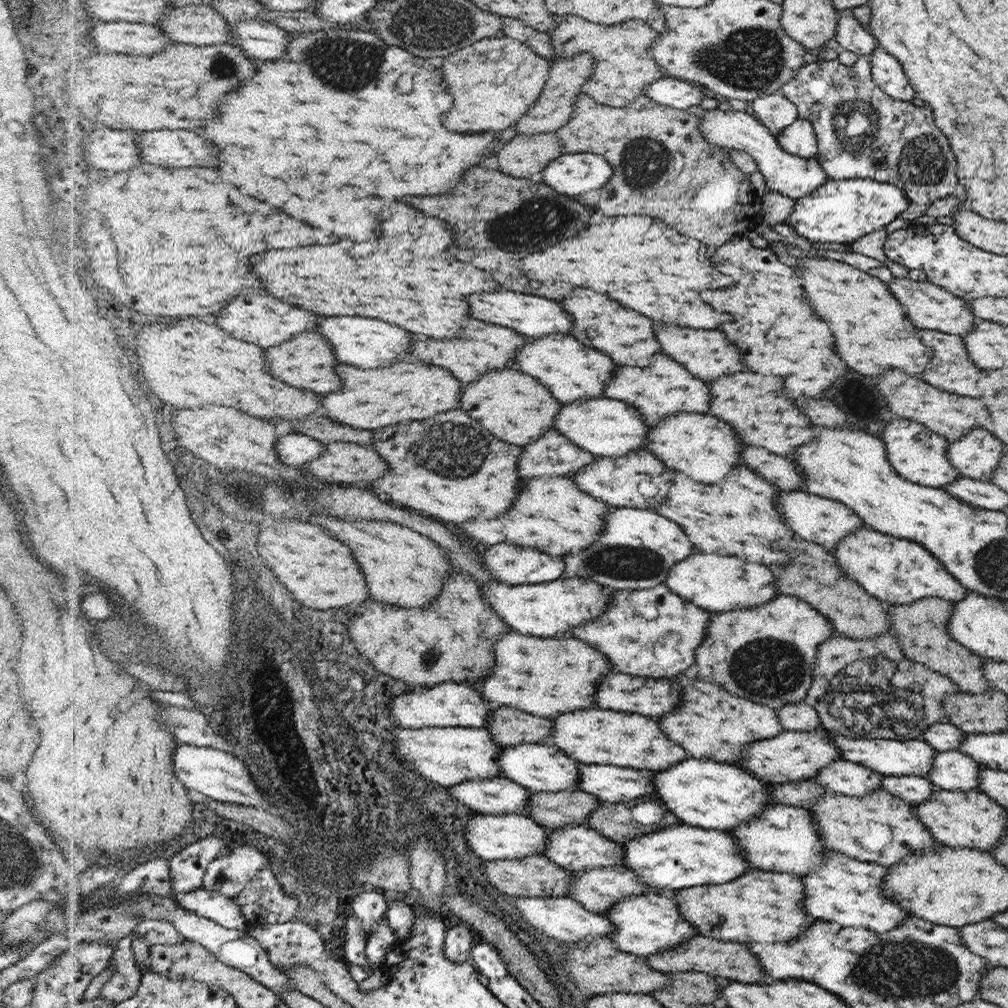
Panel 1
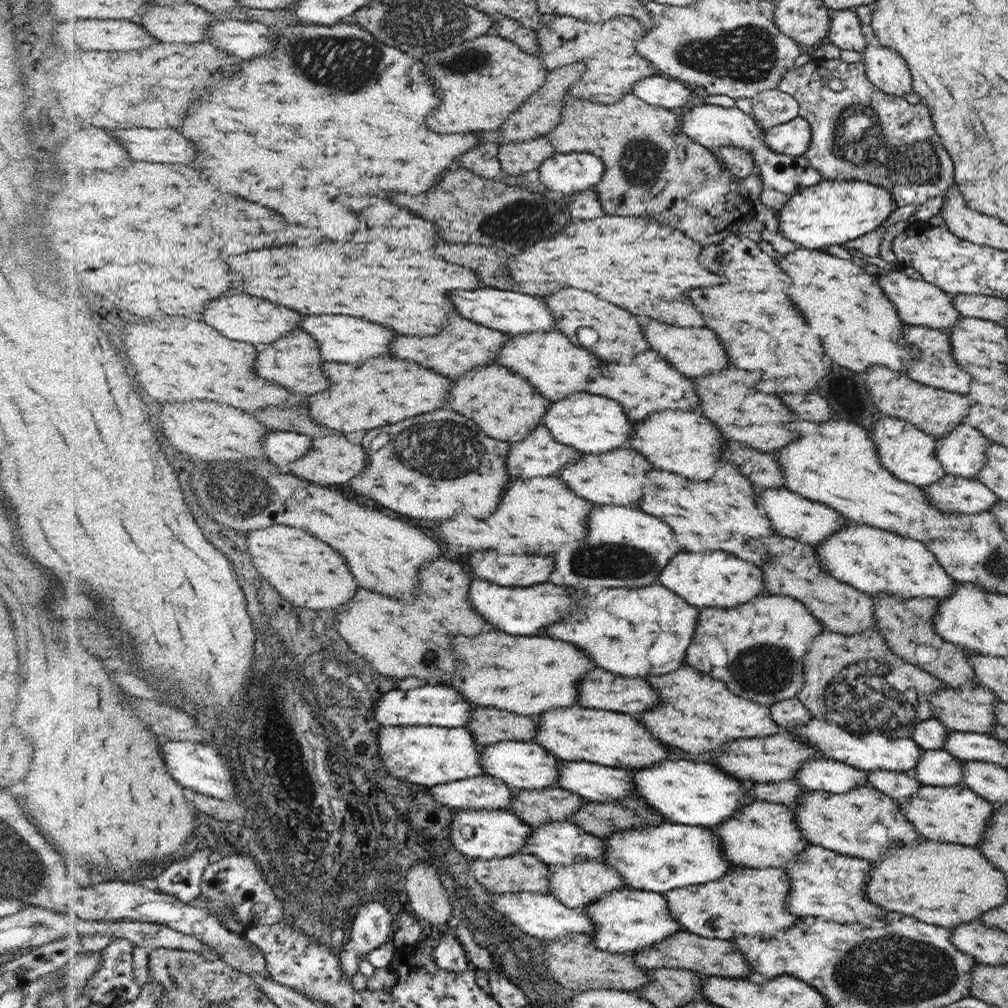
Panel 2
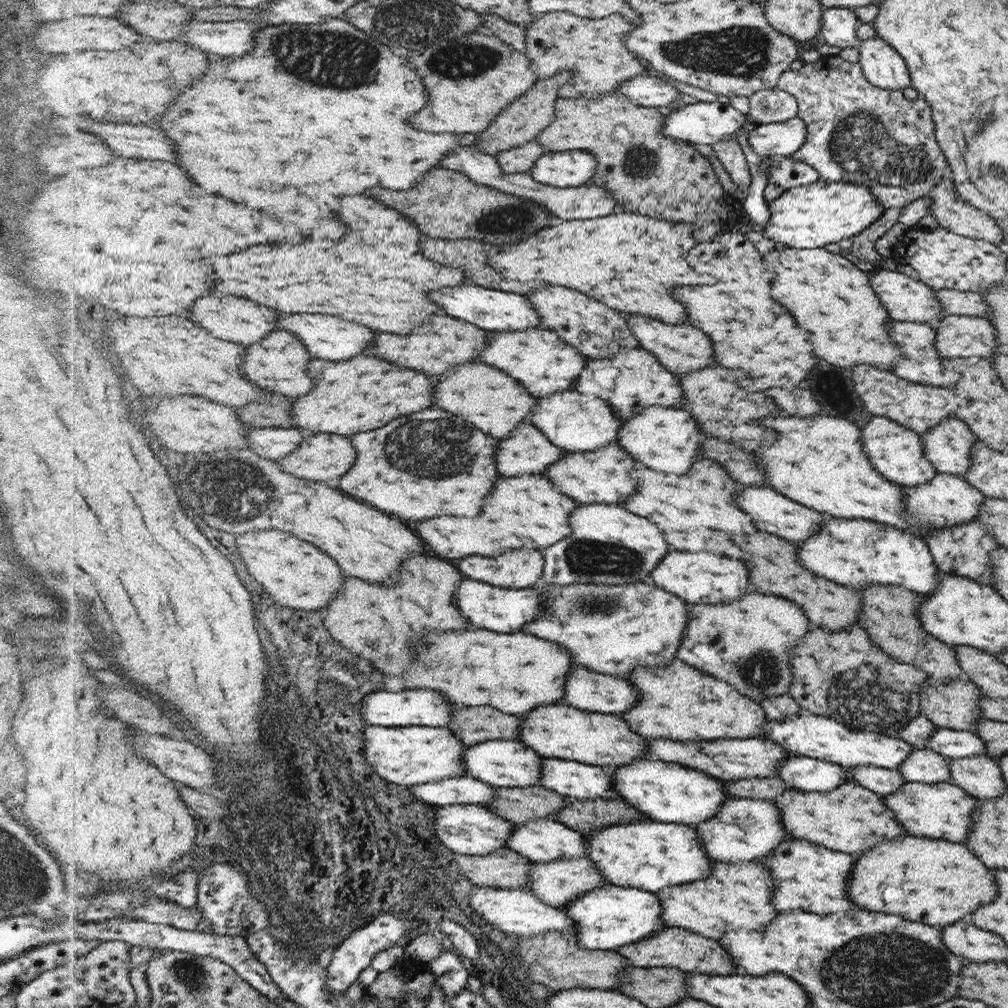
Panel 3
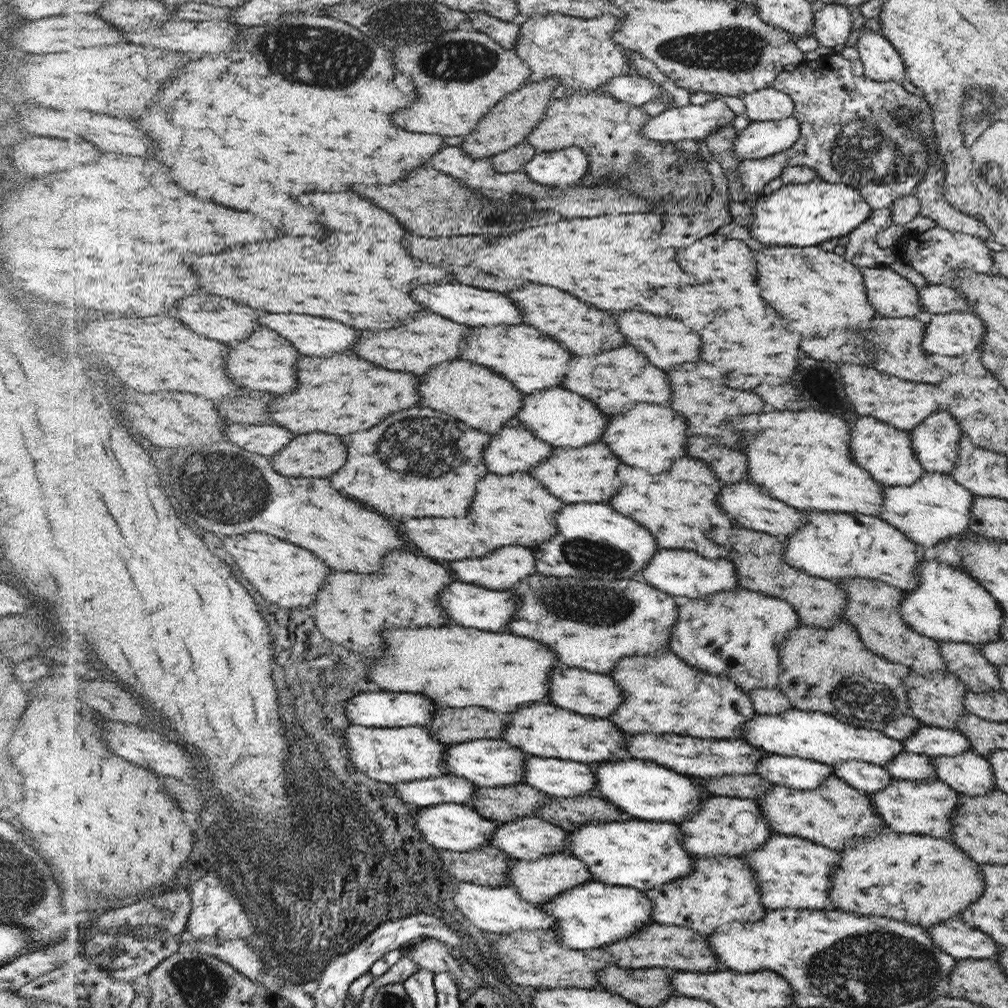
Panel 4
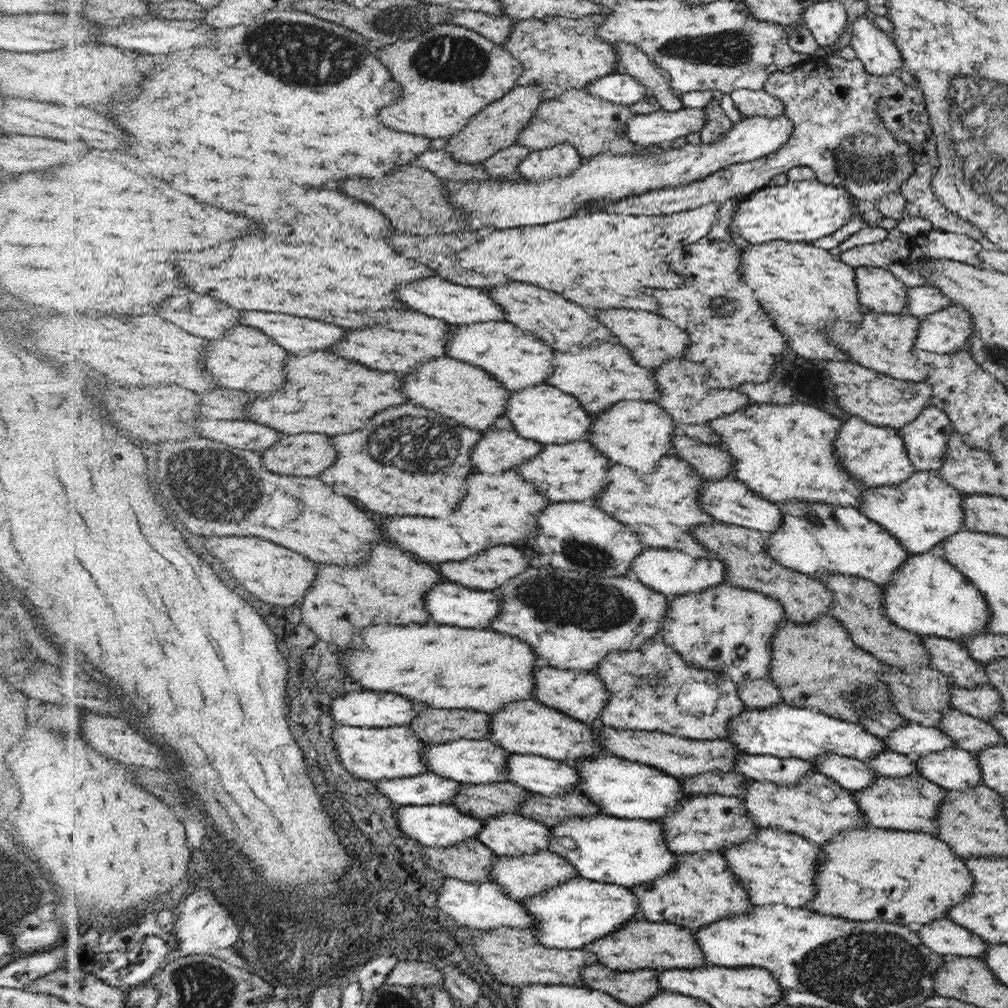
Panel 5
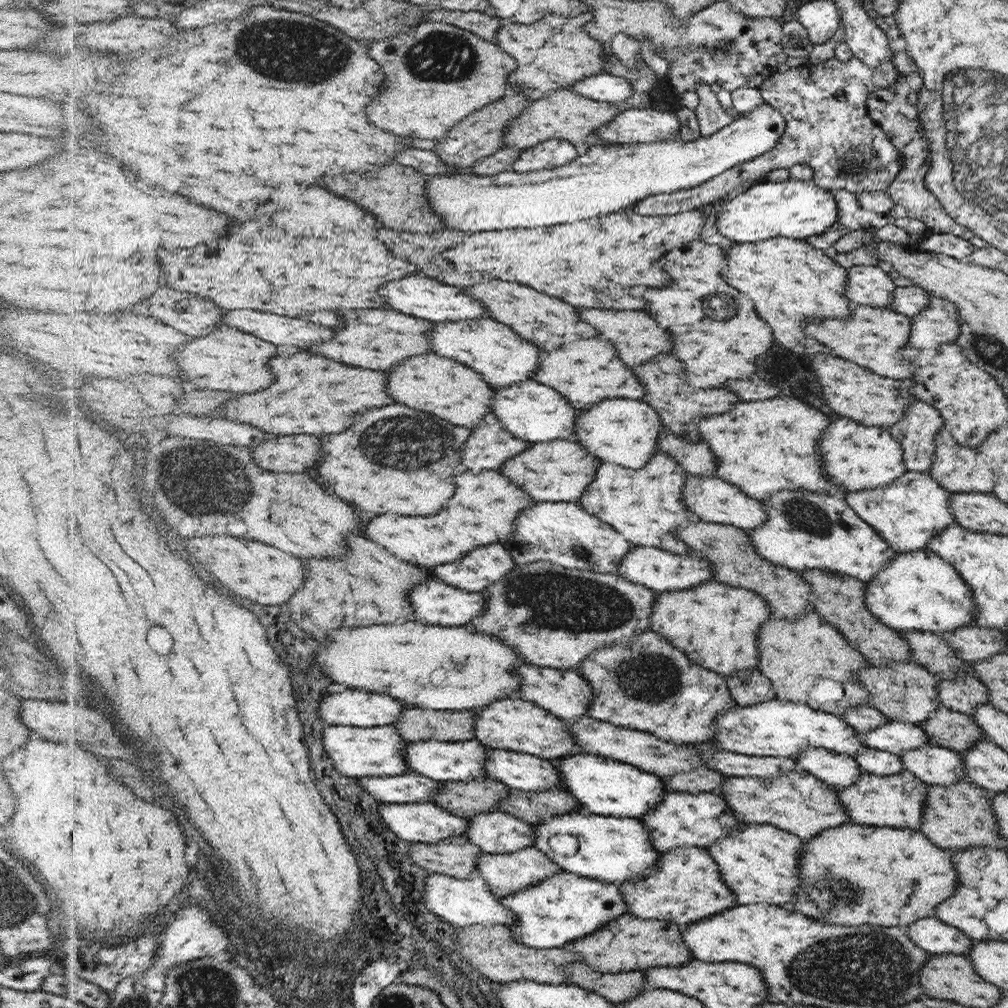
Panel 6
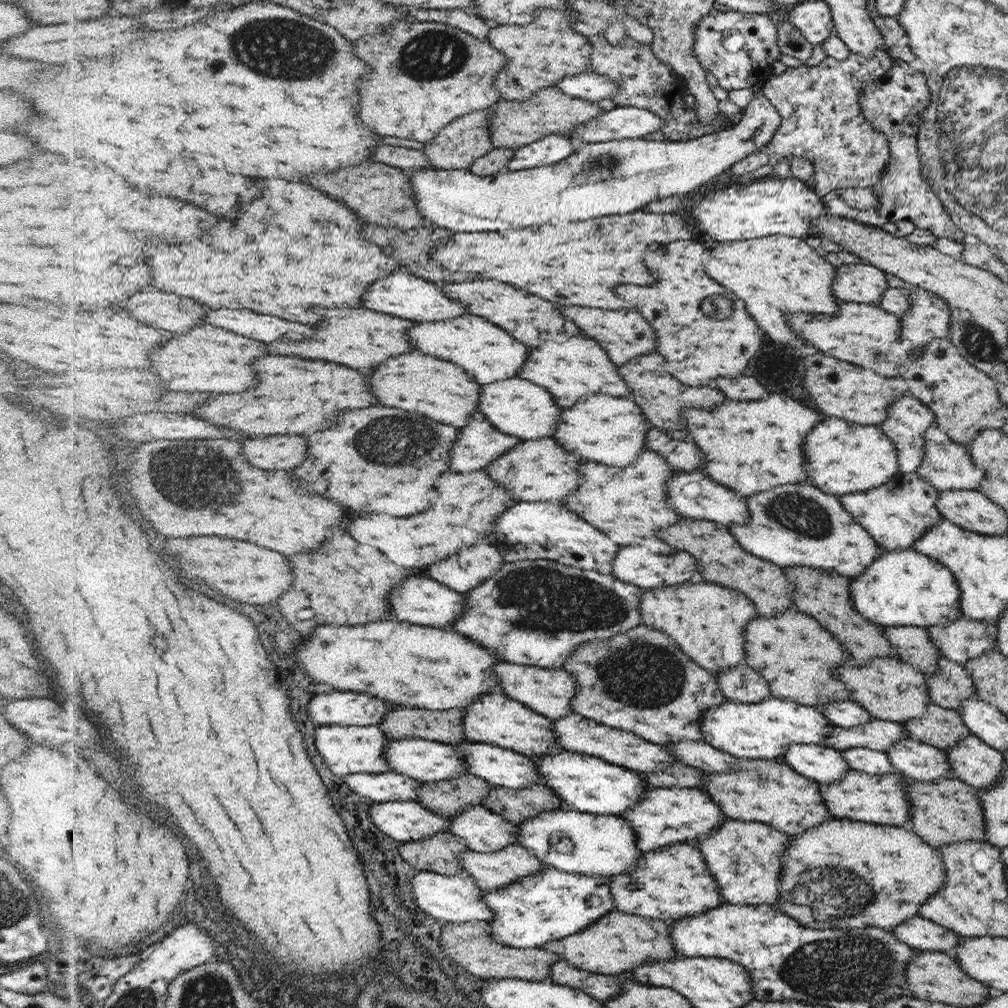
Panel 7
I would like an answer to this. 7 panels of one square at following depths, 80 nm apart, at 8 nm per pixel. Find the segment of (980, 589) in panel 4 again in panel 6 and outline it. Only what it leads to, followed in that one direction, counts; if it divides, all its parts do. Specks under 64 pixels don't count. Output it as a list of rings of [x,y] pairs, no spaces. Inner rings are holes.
[[[928,550],[896,554],[896,557],[872,580],[865,582],[864,604],[880,622],[896,630],[920,630],[942,634],[974,624],[972,590],[964,578]]]

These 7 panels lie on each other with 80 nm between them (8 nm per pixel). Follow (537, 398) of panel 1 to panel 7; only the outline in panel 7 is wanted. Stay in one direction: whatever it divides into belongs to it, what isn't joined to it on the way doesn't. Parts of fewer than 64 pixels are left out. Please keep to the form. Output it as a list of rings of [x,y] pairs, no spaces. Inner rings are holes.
[[[412,350],[398,358],[389,358],[372,372],[370,384],[380,404],[402,408],[455,427],[467,425],[472,415],[479,412],[481,384],[456,363],[422,352]]]

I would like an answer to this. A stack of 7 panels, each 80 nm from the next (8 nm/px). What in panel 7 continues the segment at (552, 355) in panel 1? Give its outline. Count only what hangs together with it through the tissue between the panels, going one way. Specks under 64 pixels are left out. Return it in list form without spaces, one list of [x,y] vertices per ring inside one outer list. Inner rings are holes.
[[[468,312],[448,320],[418,323],[407,335],[414,351],[456,363],[481,385],[516,378],[529,357],[529,347],[519,339],[488,319]]]

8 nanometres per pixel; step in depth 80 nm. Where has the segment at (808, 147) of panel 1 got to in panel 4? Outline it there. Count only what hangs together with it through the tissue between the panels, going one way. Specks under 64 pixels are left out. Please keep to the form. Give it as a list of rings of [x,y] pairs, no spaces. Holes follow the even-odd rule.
[[[796,118],[778,121],[750,121],[744,131],[735,134],[734,154],[743,161],[768,158],[792,148],[801,136]]]

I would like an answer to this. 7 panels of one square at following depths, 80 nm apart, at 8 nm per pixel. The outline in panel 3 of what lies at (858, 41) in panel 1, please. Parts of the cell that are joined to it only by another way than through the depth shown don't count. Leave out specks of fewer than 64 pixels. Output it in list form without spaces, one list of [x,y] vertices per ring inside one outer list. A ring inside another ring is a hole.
[[[832,7],[823,11],[823,25],[818,38],[822,44],[839,46],[840,49],[856,46],[856,29],[860,25],[858,15],[849,8]]]

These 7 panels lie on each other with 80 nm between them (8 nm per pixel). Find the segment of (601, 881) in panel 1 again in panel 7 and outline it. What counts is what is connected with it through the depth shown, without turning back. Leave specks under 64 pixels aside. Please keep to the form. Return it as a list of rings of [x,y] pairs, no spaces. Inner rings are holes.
[[[516,844],[492,852],[467,850],[461,856],[460,866],[481,890],[498,890],[544,869],[547,863]]]

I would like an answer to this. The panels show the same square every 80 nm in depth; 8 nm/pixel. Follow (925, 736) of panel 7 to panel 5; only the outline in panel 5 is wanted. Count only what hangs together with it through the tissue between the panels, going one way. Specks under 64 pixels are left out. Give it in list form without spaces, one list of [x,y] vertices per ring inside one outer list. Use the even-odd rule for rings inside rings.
[[[954,708],[945,713],[936,728],[950,738],[955,738],[956,747],[976,755],[987,746],[1005,745],[1005,740],[996,727]]]

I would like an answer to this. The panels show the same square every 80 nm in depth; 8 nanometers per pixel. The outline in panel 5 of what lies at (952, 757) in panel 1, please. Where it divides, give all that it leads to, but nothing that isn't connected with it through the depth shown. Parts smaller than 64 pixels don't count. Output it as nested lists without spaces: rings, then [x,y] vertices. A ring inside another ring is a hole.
[[[885,749],[883,753],[869,758],[867,763],[877,772],[878,776],[902,778],[917,772],[917,759],[920,756],[905,755],[897,752],[890,752]]]

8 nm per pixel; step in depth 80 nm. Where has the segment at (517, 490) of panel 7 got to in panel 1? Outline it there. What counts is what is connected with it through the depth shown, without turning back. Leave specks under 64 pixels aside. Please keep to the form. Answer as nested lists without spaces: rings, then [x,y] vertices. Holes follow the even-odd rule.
[[[646,449],[633,450],[624,456],[596,456],[595,461],[580,469],[572,480],[586,494],[608,503],[611,507],[628,506],[646,510],[655,508],[667,500],[666,496],[673,488],[672,471],[665,462]]]

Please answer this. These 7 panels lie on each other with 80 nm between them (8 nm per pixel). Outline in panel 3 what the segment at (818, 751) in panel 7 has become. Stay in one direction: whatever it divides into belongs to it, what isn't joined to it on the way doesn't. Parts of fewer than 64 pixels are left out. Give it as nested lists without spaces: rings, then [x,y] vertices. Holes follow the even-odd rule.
[[[864,765],[847,769],[852,776],[852,782],[875,791],[881,797],[898,792],[906,781],[900,771],[880,766]]]

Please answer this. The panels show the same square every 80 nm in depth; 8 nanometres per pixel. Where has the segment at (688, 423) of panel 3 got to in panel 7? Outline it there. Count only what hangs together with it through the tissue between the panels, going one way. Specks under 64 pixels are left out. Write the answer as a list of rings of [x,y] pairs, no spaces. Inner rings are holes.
[[[598,394],[586,396],[561,412],[553,439],[586,460],[596,458],[596,462],[612,462],[612,466],[616,462],[634,462],[647,446],[647,433],[652,426],[634,400]]]

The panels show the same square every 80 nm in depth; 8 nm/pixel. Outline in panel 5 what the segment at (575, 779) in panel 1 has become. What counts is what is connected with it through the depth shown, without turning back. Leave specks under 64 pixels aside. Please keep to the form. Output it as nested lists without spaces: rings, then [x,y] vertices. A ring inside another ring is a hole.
[[[460,739],[457,741],[432,744],[425,750],[424,758],[430,773],[442,775],[459,783],[488,784],[507,780],[507,759],[510,751],[498,746],[490,739]]]

